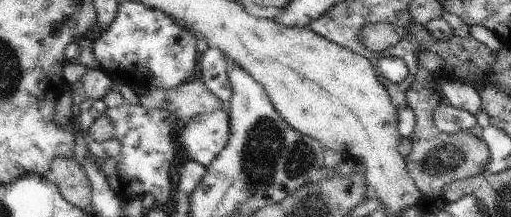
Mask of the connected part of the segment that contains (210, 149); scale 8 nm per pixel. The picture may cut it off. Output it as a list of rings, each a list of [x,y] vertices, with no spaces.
[[[227,107],[221,111],[203,113],[193,117],[184,127],[180,127],[177,132],[177,143],[183,146],[187,156],[208,167],[211,161],[225,148],[230,135],[230,118]]]

